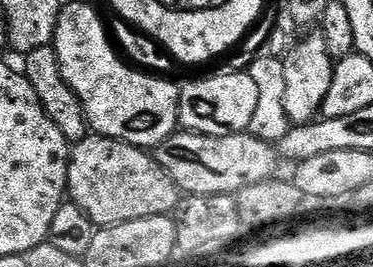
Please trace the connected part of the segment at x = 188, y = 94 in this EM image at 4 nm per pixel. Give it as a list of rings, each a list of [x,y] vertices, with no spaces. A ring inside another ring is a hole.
[[[248,71],[241,73],[213,73],[210,77],[201,77],[198,81],[189,81],[179,89],[177,99],[177,115],[182,130],[203,135],[231,135],[232,133],[246,132],[255,116],[255,103],[259,100],[259,90],[255,88],[255,79],[251,79]]]

